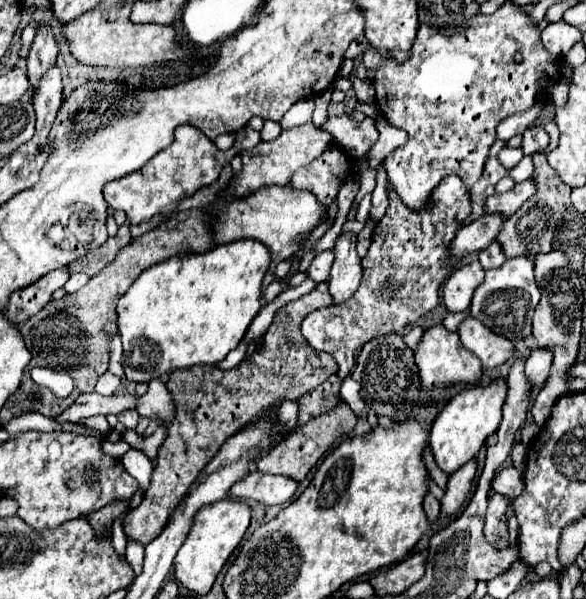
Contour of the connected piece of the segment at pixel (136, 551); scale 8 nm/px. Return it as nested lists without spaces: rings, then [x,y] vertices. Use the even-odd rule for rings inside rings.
[[[128,539],[128,545],[126,545],[126,557],[130,559],[132,563],[132,569],[134,573],[138,575],[142,571],[142,557],[144,557],[144,545],[138,543],[138,541],[132,541]]]

